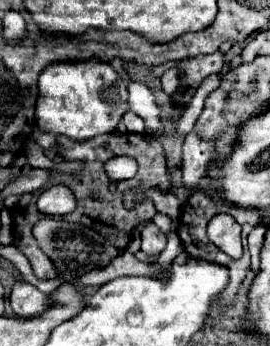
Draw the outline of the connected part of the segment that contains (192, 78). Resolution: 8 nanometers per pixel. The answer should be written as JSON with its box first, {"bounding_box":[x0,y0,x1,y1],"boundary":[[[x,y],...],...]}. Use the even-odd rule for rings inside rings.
{"bounding_box":[173,51,223,107],"boundary":[[[216,51],[213,55],[199,55],[185,59],[177,65],[179,69],[179,87],[173,93],[173,103],[187,107],[199,89],[199,85],[212,73],[219,73],[223,68],[223,53]]]}

